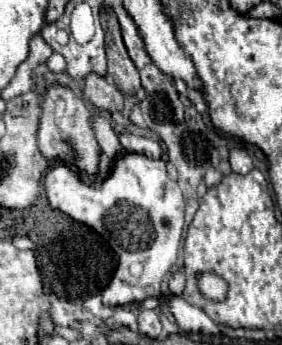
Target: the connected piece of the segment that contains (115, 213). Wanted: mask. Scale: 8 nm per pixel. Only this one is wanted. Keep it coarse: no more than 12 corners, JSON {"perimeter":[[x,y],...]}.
{"perimeter":[[127,153],[101,187],[44,179],[53,209],[119,255],[103,305],[161,299],[185,199],[163,159]]}

